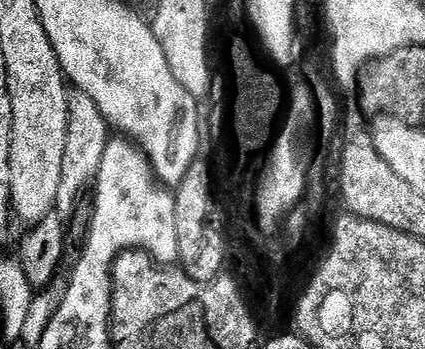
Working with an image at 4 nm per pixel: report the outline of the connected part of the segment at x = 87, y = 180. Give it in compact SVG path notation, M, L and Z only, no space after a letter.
M73 89L67 94L67 127L64 158L61 161L61 180L53 215L59 221L67 223L75 213L75 205L81 191L94 180L100 169L101 156L111 137L107 120L101 115L93 99L83 92Z

